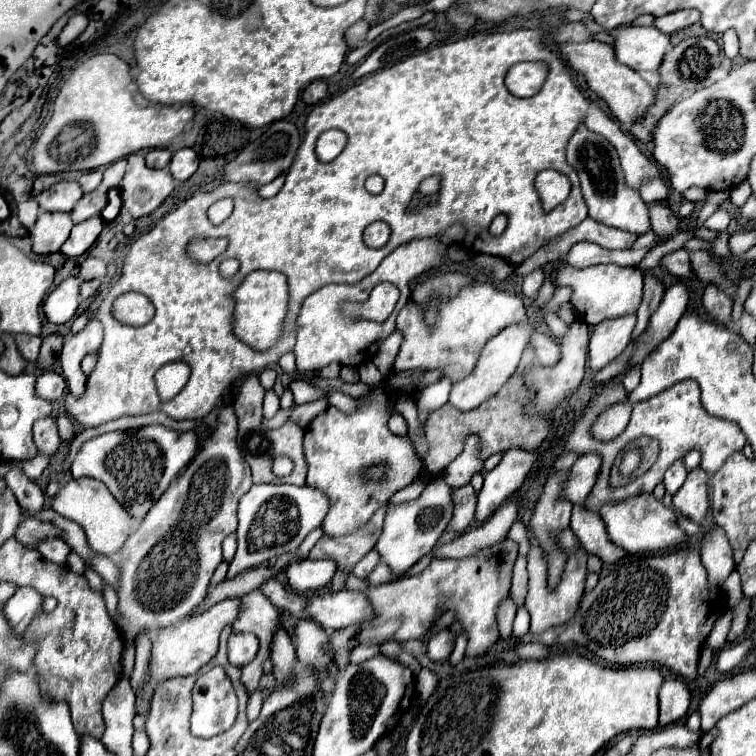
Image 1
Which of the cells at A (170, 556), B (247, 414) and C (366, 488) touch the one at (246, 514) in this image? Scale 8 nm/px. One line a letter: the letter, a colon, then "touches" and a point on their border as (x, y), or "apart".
A: touches (237, 508)
B: touches (279, 482)
C: touches (325, 496)

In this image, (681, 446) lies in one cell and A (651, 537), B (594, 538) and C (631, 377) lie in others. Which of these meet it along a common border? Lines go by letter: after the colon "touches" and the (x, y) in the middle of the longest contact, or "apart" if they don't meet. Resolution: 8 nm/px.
A: touches (624, 498)
B: touches (589, 509)
C: touches (623, 387)

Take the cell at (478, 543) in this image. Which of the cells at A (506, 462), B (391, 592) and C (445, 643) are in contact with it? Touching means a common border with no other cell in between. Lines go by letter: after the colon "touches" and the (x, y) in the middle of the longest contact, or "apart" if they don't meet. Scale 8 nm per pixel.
A: touches (492, 514)
B: touches (471, 555)
C: apart

